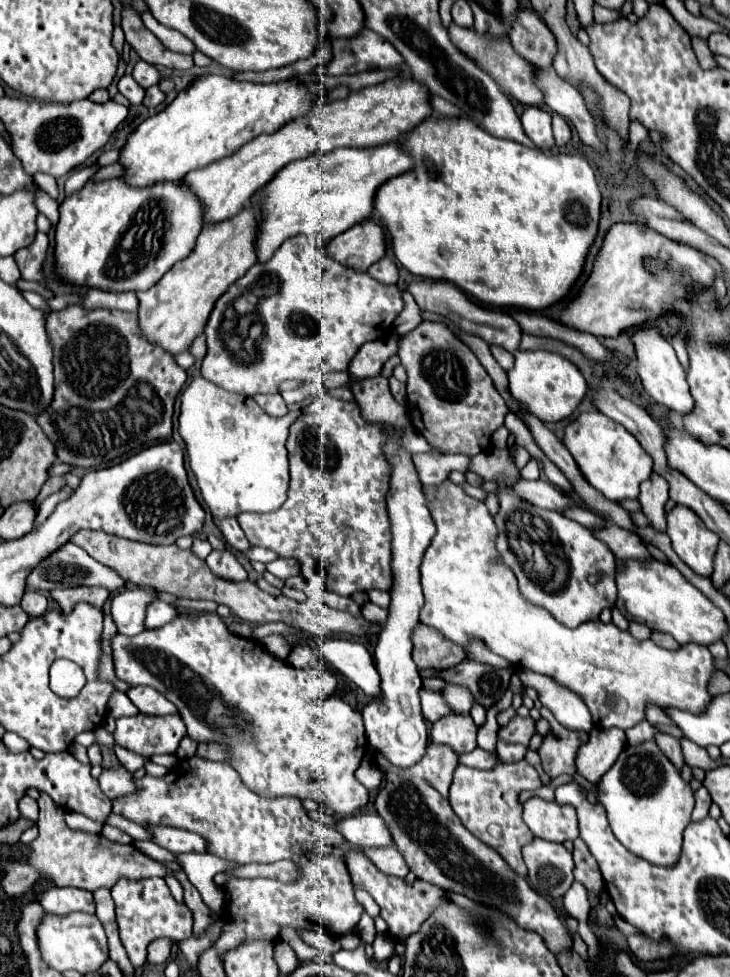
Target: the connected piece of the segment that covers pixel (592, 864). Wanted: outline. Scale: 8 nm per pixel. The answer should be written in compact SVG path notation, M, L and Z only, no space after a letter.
M576 839L573 842L572 855L576 866L574 869L575 880L580 881L586 887L586 891L600 895L600 891L604 889L604 879L600 875L596 859L590 855L590 851L582 839Z

